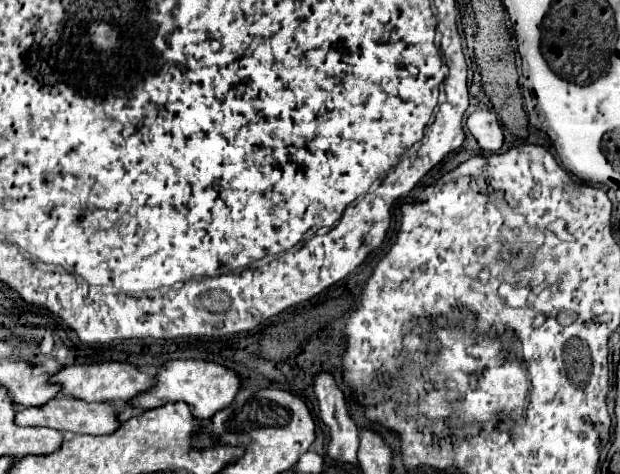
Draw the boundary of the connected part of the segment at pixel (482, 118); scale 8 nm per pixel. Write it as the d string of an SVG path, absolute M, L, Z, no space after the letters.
M474 111L466 119L466 127L470 129L470 133L476 137L484 151L498 151L504 143L502 125L498 123L494 111Z

